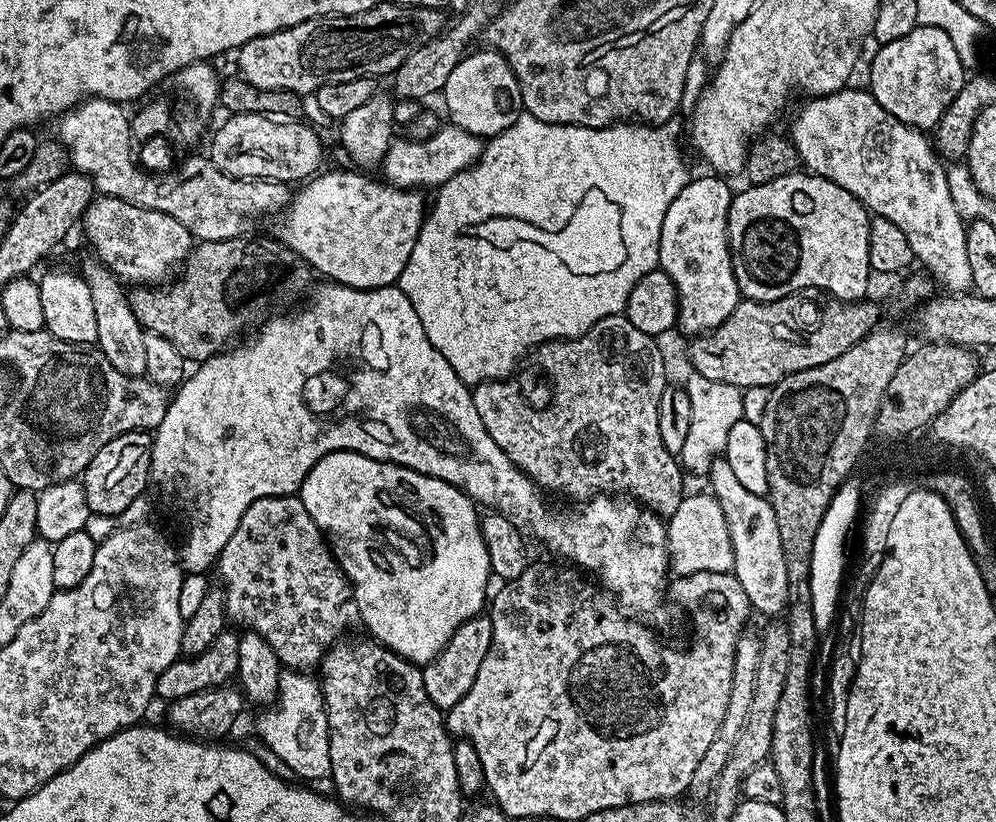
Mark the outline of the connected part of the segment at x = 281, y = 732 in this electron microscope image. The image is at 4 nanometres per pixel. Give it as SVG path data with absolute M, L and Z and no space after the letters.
M283 669L279 678L279 694L276 697L276 703L274 706L265 707L261 712L263 712L256 720L256 730L261 738L260 742L268 749L271 750L272 753L275 754L277 758L285 765L287 765L289 771L295 776L298 776L297 779L303 781L312 782L308 780L318 780L320 778L327 779L331 775L330 770L330 754L329 754L329 722L326 718L326 710L325 710L325 700L324 696L321 694L321 688L319 681L309 673L297 670L297 669Z

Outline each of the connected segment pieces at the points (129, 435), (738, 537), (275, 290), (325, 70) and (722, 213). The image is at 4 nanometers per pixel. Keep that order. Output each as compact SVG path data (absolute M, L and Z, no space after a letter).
M147 431L127 432L102 446L82 477L89 513L120 515L134 498L145 495L150 484L152 436Z
M717 458L713 462L712 468L706 475L706 480L712 483L711 495L716 497L718 506L722 506L722 514L726 514L726 522L730 530L730 542L734 546L732 575L738 578L746 598L757 613L761 612L762 615L768 616L764 618L779 617L776 615L788 604L790 589L786 578L786 558L782 554L782 537L778 535L778 521L774 518L771 502L768 501L767 496L750 494L750 490L746 490L746 486L742 486L742 482L738 482L734 470L730 470L730 462L726 462L723 458Z
M242 235L229 240L199 241L184 261L178 278L167 286L133 287L128 292L128 301L134 310L134 318L138 318L144 331L166 338L166 342L171 342L178 354L182 354L185 362L203 362L225 351L241 335L239 332L243 328L248 328L251 324L263 325L269 319L268 311L275 304L284 308L287 304L294 303L304 291L309 291L308 283L314 277L314 272L300 255L275 238L248 239L252 238Z
M382 2L376 8L362 10L353 16L316 16L313 20L285 26L277 32L250 38L250 42L243 44L235 53L236 64L244 81L259 91L292 91L304 97L315 93L318 86L326 86L330 82L350 82L350 78L363 76L391 77L402 62L418 50L418 46L430 42L430 38L439 34L445 23L444 12L411 8L398 2Z
M707 174L701 180L689 179L688 185L670 202L670 210L666 210L666 218L662 218L662 234L660 235L659 271L664 272L674 282L678 298L678 314L676 323L685 337L703 336L705 332L713 332L740 305L742 299L740 287L734 278L732 251L728 249L728 215L734 195L727 179L716 174Z

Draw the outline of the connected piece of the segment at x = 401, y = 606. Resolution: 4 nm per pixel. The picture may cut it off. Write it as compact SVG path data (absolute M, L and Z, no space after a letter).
M331 452L329 456L322 457L316 463L314 470L310 470L298 495L300 501L306 506L306 510L310 510L310 518L314 518L314 522L323 532L328 547L331 548L332 555L336 557L341 570L348 575L348 580L352 584L352 593L358 602L362 628L365 628L368 631L365 633L383 648L389 648L391 652L398 654L403 660L410 661L411 664L423 666L430 663L444 649L446 642L450 642L450 638L454 638L454 630L458 630L462 622L479 616L485 611L486 601L490 596L488 580L491 581L493 575L490 554L486 550L486 542L482 538L480 529L482 516L481 513L476 513L478 511L476 501L470 499L462 490L450 486L450 482L415 472L400 464L388 464L384 460L375 460L357 452Z

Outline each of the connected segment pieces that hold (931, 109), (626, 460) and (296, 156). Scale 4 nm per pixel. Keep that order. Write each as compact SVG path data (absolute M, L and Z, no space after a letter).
M922 25L910 30L906 38L886 42L875 50L876 57L868 68L867 87L878 106L906 126L934 129L966 81L966 67L950 36L934 26Z
M621 314L602 318L593 328L586 330L586 334L576 336L573 340L547 340L545 344L532 349L526 363L511 378L487 380L475 385L471 393L474 410L478 410L482 426L486 426L486 434L490 434L494 442L498 442L502 454L506 454L506 458L510 458L514 466L521 468L536 483L537 488L548 494L561 492L564 496L580 496L579 498L591 498L597 494L627 494L639 501L645 509L653 508L660 518L667 518L674 514L674 510L678 510L686 495L686 476L682 471L681 462L670 454L670 450L666 450L662 433L658 431L658 402L662 402L662 390L669 387L669 384L663 358L658 352L654 337L642 334L642 330L634 326L634 322L630 322L627 316Z
M238 113L229 115L228 121L216 132L212 140L212 152L210 159L218 170L222 170L227 176L233 176L239 180L292 180L307 181L321 171L320 163L324 160L324 144L320 141L321 133L307 122L299 120L287 120L273 118L262 113Z

